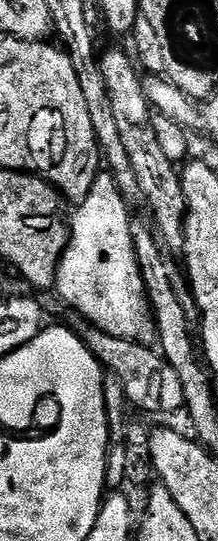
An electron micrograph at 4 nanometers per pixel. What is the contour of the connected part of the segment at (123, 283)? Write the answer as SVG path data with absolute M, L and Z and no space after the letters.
M100 173L89 196L78 203L76 210L79 211L70 219L71 240L67 243L67 251L63 254L63 263L59 265L55 290L73 309L80 310L88 318L86 321L98 330L104 330L109 336L128 338L131 342L151 344L157 338L155 315L151 312L151 301L147 298L141 268L137 264L131 235L133 215L127 209L129 209L129 203L115 187L115 179L110 173Z

